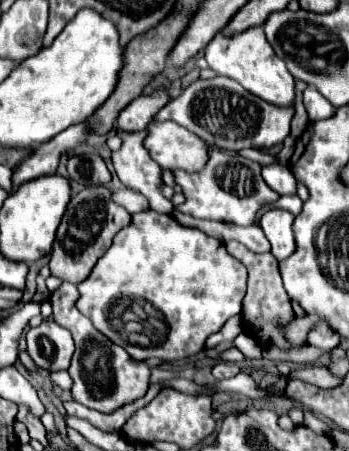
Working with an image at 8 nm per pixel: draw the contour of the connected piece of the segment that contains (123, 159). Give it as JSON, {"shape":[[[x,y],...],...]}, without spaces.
{"shape":[[[145,130],[141,132],[117,132],[123,140],[119,152],[113,152],[113,168],[119,180],[131,188],[141,192],[149,200],[149,208],[159,214],[169,214],[173,210],[171,200],[163,198],[159,192],[161,184],[161,168],[157,162],[151,160],[149,152],[143,146]]]}

